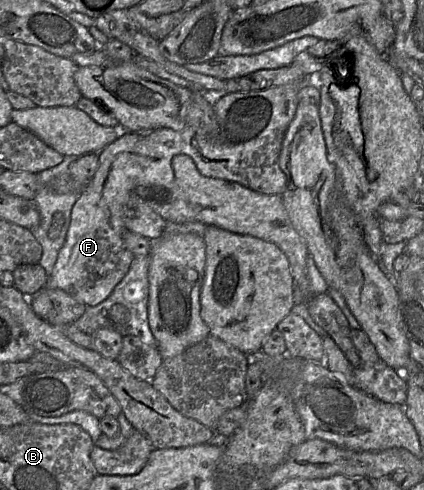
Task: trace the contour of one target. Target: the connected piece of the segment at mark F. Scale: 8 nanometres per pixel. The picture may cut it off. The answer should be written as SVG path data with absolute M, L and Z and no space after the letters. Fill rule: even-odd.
M306 76L297 82L278 87L218 94L214 98L213 105L216 116L215 127L209 133L198 133L190 125L179 131L170 128L135 133L120 131L116 141L97 153L98 170L73 206L66 240L59 251L46 287L62 289L87 306L101 303L112 293L135 259L123 240L123 234L127 231L124 223L125 206L138 187L169 190L174 181L172 159L177 155L191 157L198 171L204 176L237 182L266 195L282 195L287 187L287 176L279 165L282 142L295 116L299 91L308 82L309 77Z

